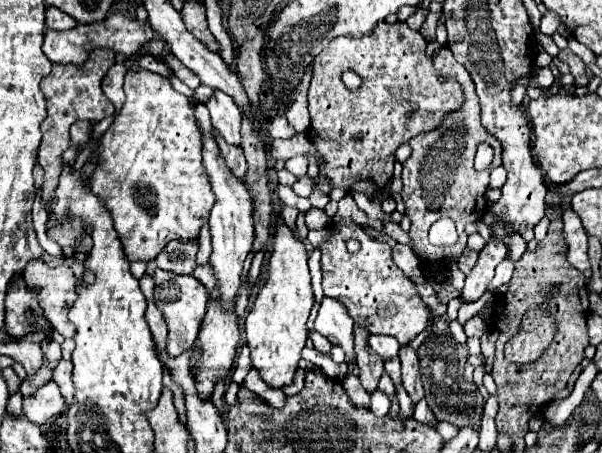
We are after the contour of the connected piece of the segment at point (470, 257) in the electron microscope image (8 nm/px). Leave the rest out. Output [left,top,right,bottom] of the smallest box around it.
[458,247,478,276]

